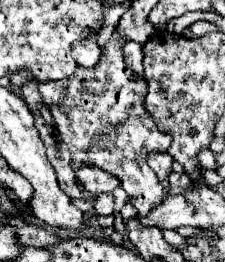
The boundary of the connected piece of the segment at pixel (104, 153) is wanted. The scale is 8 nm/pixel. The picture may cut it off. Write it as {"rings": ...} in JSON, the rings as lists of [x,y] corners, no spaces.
{"rings":[[[112,35],[98,65],[92,69],[78,67],[76,73],[64,81],[40,83],[38,91],[54,115],[60,139],[72,153],[72,169],[96,165],[98,169],[112,173],[122,181],[122,189],[130,197],[128,203],[136,207],[138,217],[146,217],[160,201],[164,201],[164,197],[168,197],[156,173],[148,167],[146,157],[150,152],[167,152],[172,139],[166,133],[160,133],[152,117],[144,111],[142,99],[146,95],[146,81],[126,69],[122,61],[124,43],[124,37]]]}

